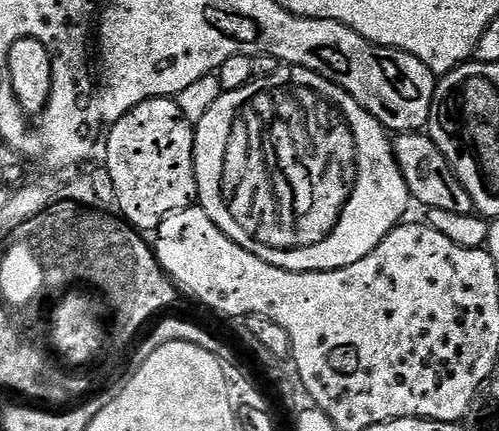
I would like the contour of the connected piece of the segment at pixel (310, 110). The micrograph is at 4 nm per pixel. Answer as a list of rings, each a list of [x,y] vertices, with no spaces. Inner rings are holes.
[[[282,63],[279,69],[266,78],[254,78],[244,87],[236,91],[222,93],[208,107],[208,115],[196,122],[194,131],[194,174],[198,184],[197,204],[240,247],[252,251],[264,263],[272,263],[281,269],[297,273],[323,273],[329,269],[343,269],[352,263],[360,263],[364,255],[376,251],[376,247],[403,220],[406,208],[412,205],[408,187],[404,183],[404,175],[394,158],[394,147],[391,134],[381,125],[348,91],[332,83],[327,77],[316,75],[316,71],[308,71],[299,65]]]

